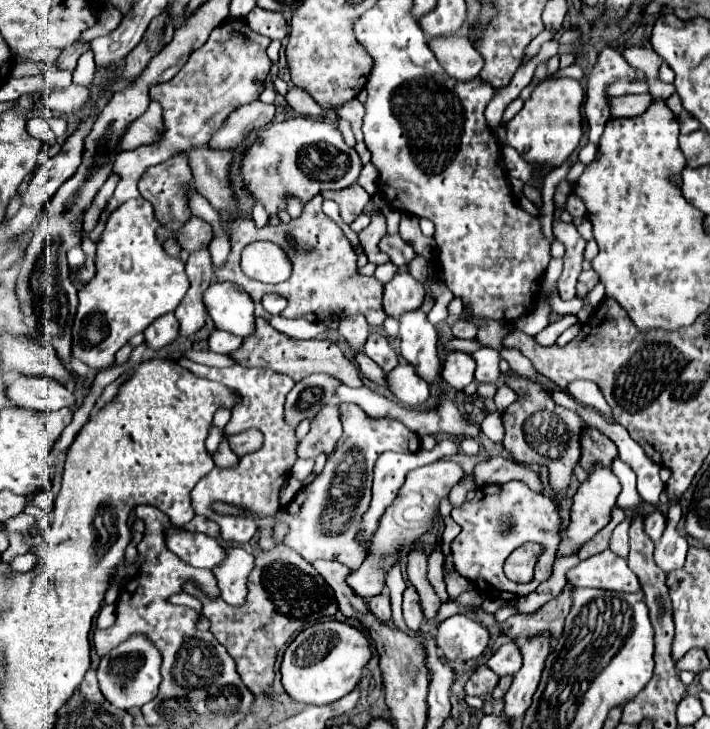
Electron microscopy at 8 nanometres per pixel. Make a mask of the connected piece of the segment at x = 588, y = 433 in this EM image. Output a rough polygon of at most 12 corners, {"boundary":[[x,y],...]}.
{"boundary":[[593,427],[581,431],[585,469],[611,465],[617,447]]}

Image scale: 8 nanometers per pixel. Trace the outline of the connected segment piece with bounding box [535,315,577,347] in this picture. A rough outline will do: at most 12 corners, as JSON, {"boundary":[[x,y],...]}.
{"boundary":[[565,315],[549,323],[535,341],[543,347],[553,345],[567,327],[577,319]]}

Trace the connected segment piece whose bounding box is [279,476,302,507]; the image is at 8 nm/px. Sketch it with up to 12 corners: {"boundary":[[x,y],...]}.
{"boundary":[[289,477],[282,487],[279,503],[288,505],[302,488],[301,483]]}

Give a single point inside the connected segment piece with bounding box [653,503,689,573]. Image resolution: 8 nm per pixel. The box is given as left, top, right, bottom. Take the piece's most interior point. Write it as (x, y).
(670, 550)

